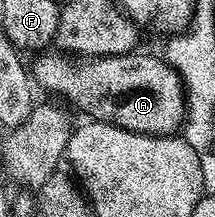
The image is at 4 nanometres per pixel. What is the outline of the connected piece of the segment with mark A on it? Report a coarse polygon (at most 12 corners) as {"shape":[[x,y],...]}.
{"shape":[[43,51],[34,84],[93,121],[169,137],[187,120],[162,56]]}

